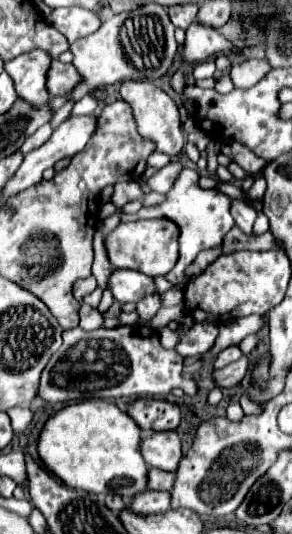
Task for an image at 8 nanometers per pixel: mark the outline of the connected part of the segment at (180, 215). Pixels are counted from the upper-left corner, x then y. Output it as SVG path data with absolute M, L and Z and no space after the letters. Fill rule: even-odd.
M182 168L182 172L178 174L178 178L174 180L172 190L166 194L164 202L154 204L154 206L144 206L144 208L140 208L140 212L136 212L136 216L140 220L168 218L168 220L176 222L176 226L180 228L180 236L178 236L180 256L178 256L176 266L164 276L174 286L182 286L184 284L184 270L186 270L186 266L190 266L194 262L194 258L198 256L198 252L220 246L224 234L234 226L234 218L230 214L232 200L226 194L222 194L220 190L202 190L198 185L199 178L200 176L196 170ZM176 204L188 204L188 206L180 206L178 208Z

